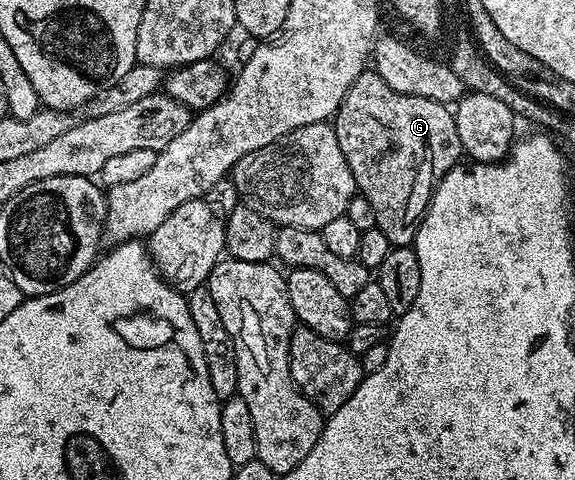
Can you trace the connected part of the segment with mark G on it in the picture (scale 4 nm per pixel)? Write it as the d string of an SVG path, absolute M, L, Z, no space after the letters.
M366 68L360 73L360 75L358 75L358 77L356 77L354 84L346 92L342 104L336 110L334 115L334 129L338 136L338 148L342 148L342 156L346 156L346 164L350 164L350 172L354 176L357 191L359 191L361 195L368 196L372 194L372 178L374 178L374 172L368 166L368 142L372 142L372 146L380 146L380 150L384 150L384 167L378 172L378 178L381 178L381 180L384 181L385 196L388 198L413 198L416 202L373 201L372 206L374 216L376 217L376 227L378 227L382 232L386 232L386 240L390 240L393 246L412 246L416 241L416 230L420 226L420 222L424 218L424 215L428 213L428 203L432 200L432 194L436 190L437 184L444 179L444 176L448 171L452 170L456 165L459 165L464 154L461 148L461 140L458 137L455 113L453 113L453 111L443 102L426 100L422 96L406 96L402 92L394 92L394 88L387 86L387 84L376 75L375 69Z

